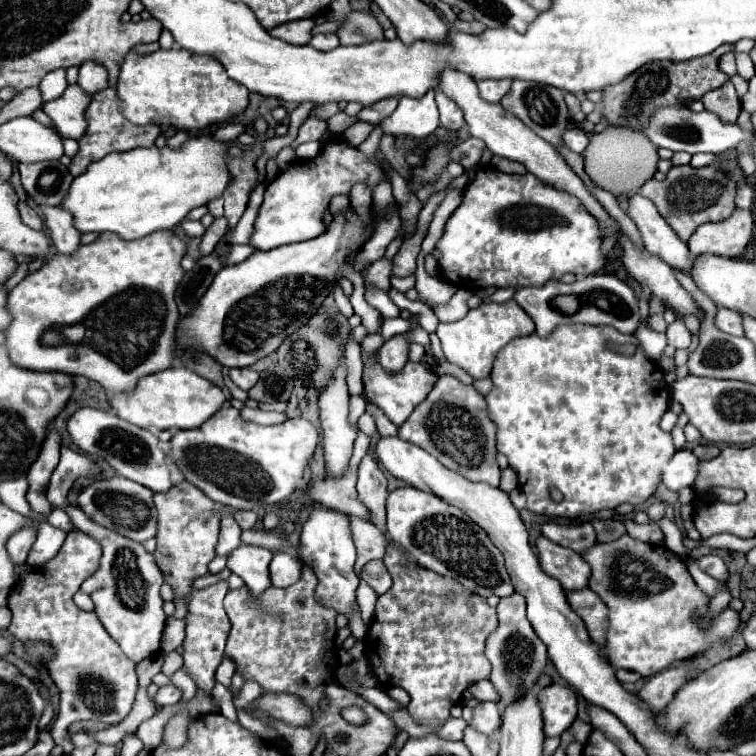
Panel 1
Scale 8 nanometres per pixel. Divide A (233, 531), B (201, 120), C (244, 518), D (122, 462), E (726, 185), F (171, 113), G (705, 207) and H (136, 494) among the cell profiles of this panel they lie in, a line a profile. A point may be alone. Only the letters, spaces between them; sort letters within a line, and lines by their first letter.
A
B F
C
D
E G
H

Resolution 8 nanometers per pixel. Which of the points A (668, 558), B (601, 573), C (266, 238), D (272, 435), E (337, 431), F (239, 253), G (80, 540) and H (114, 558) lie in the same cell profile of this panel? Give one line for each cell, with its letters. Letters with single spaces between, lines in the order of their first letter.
A B
C
D
E
F
G
H

